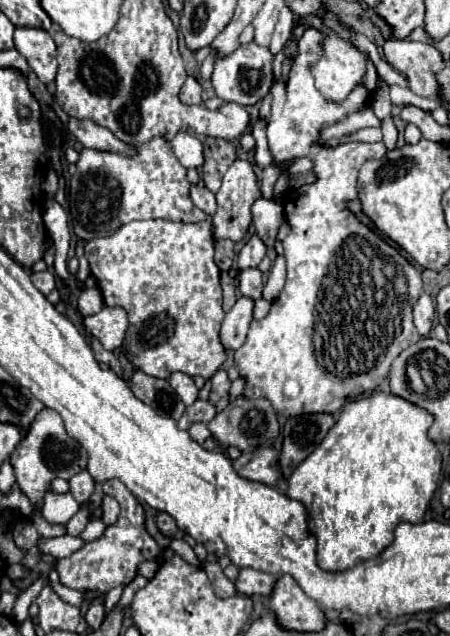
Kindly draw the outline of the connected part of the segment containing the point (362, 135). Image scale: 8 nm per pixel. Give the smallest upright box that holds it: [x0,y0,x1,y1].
[343,128,383,142]

